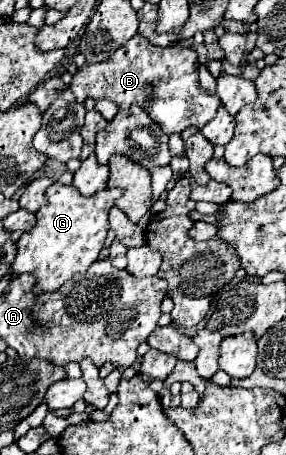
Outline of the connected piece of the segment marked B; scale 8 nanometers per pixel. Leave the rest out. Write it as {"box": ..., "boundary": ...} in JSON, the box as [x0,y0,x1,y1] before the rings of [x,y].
{"box":[69,34,215,134],"boundary":[[[135,34],[109,60],[81,66],[69,88],[77,102],[83,102],[85,98],[109,98],[119,106],[119,110],[127,110],[131,104],[137,104],[145,108],[145,112],[161,126],[161,130],[175,134],[183,132],[187,126],[203,128],[215,116],[215,112],[209,112],[215,104],[213,98],[199,88],[197,68],[199,62],[195,50],[183,48],[179,44],[161,48]]]}

